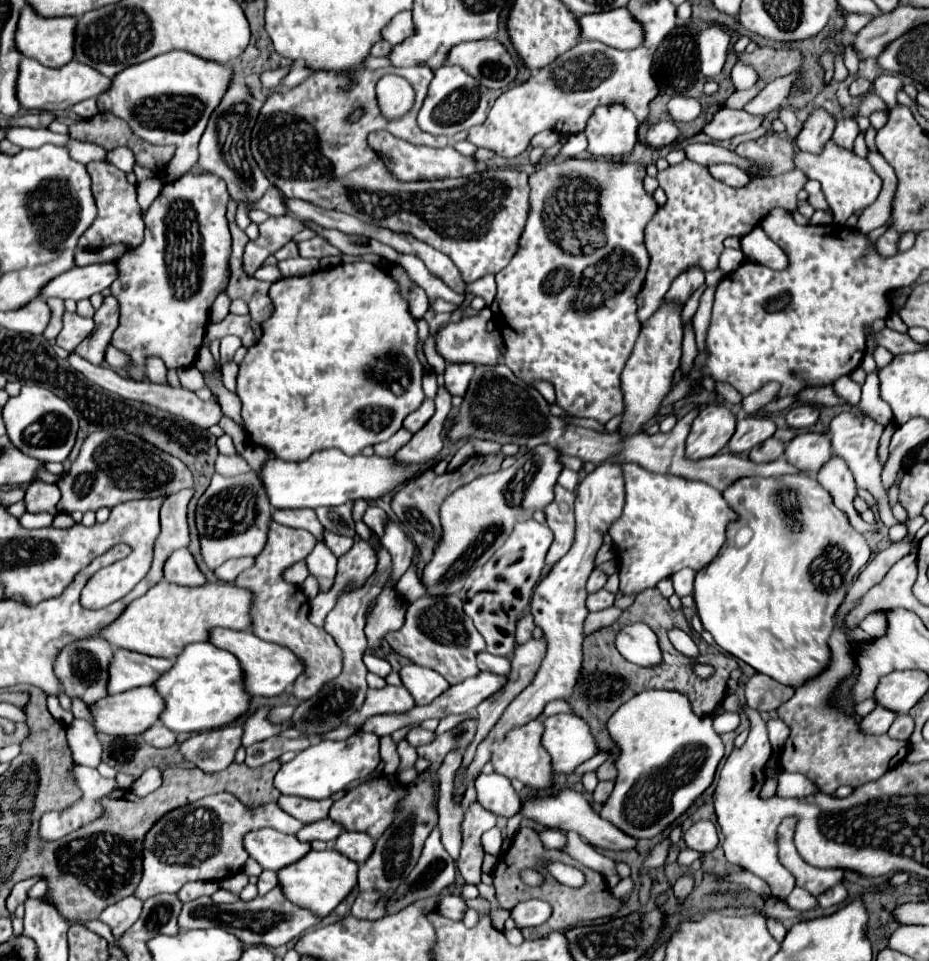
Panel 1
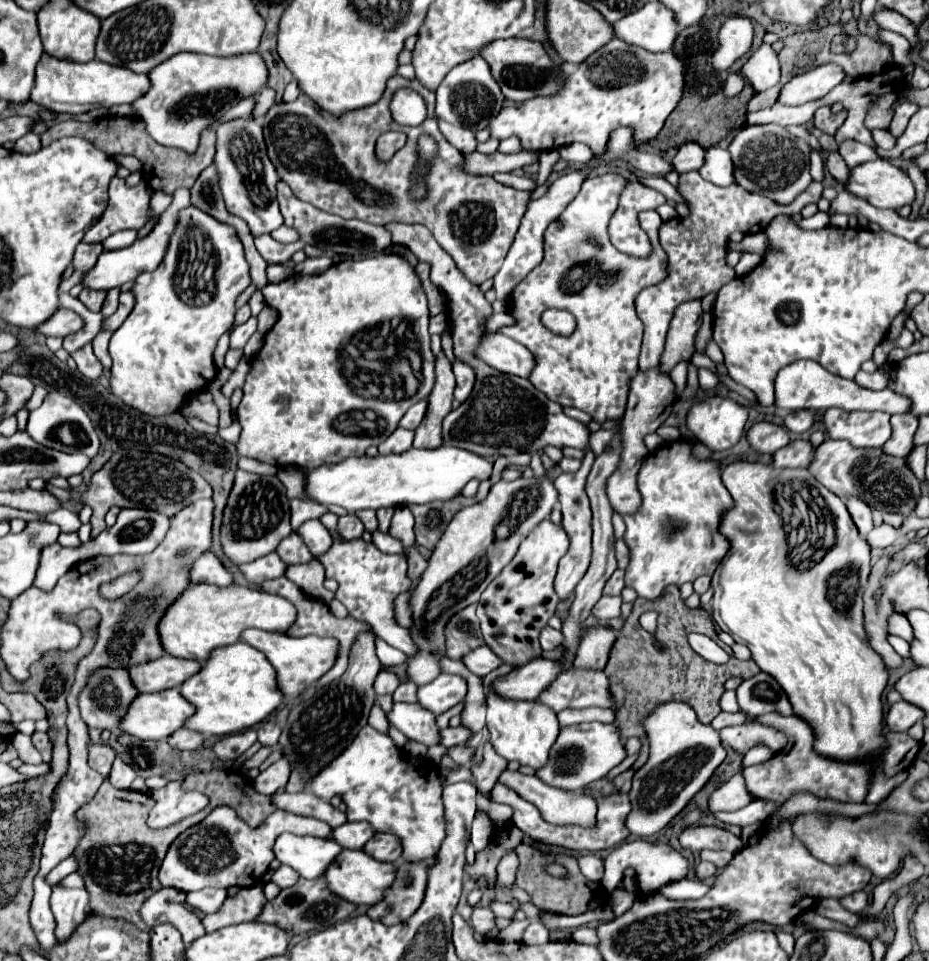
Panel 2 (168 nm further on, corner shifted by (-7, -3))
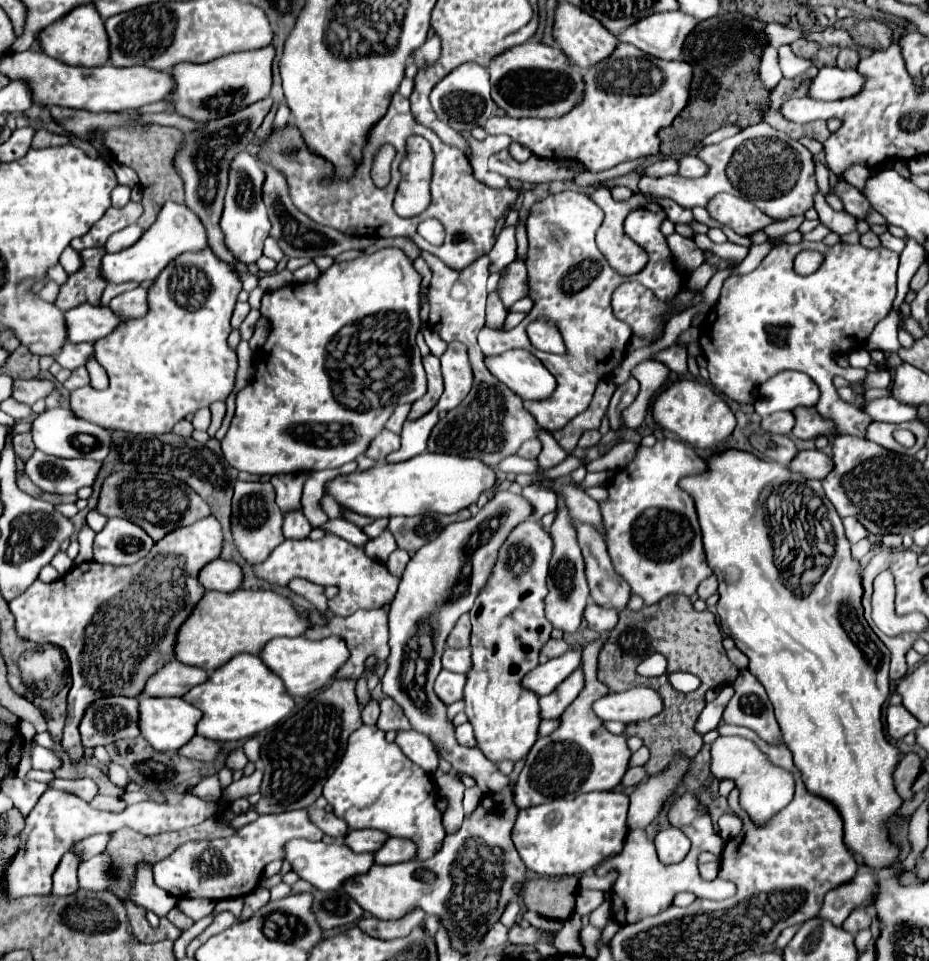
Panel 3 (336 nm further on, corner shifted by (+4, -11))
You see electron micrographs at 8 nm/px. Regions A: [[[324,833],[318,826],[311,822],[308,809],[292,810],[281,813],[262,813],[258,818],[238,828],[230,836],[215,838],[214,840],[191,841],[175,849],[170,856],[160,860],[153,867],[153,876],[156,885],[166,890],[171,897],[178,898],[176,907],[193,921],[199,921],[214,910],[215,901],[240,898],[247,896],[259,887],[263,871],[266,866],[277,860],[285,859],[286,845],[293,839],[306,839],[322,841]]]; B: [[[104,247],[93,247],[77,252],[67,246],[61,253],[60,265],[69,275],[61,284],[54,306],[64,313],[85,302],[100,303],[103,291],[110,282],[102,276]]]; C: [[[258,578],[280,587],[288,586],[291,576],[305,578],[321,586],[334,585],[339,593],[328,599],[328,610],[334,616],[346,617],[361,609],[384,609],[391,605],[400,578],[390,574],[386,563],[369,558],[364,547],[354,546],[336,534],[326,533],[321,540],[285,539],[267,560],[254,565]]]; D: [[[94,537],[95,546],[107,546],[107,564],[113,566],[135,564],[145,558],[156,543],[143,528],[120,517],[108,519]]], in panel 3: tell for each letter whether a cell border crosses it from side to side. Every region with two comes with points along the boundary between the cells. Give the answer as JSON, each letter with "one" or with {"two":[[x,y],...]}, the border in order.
{"A":{"two":[[178,901],[186,897],[198,897],[208,898],[213,903]]},"B":{"two":[[80,252],[79,258],[81,263],[79,267],[68,274]]},"C":"one","D":"one"}

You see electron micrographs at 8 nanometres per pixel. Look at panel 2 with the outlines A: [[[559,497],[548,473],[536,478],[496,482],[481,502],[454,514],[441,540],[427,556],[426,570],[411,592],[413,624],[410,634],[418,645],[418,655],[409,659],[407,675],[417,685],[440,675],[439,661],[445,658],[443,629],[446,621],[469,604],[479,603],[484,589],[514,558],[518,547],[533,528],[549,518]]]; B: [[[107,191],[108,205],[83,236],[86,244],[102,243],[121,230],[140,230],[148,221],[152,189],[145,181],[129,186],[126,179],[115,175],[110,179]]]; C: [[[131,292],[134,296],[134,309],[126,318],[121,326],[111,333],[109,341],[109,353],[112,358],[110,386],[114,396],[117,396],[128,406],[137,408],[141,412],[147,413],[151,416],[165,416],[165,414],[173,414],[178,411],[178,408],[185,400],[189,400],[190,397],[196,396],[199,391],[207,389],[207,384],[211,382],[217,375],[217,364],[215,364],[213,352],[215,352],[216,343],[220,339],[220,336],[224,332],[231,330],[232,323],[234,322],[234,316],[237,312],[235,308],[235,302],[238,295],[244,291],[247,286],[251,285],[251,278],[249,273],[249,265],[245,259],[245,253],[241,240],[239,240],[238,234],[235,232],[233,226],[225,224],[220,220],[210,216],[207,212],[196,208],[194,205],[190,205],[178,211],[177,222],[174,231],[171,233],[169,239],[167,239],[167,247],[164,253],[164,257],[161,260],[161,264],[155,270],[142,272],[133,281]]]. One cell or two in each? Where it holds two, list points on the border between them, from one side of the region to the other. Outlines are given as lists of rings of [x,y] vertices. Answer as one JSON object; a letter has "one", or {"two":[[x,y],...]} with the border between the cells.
{"A":"one","B":"one","C":"one"}

